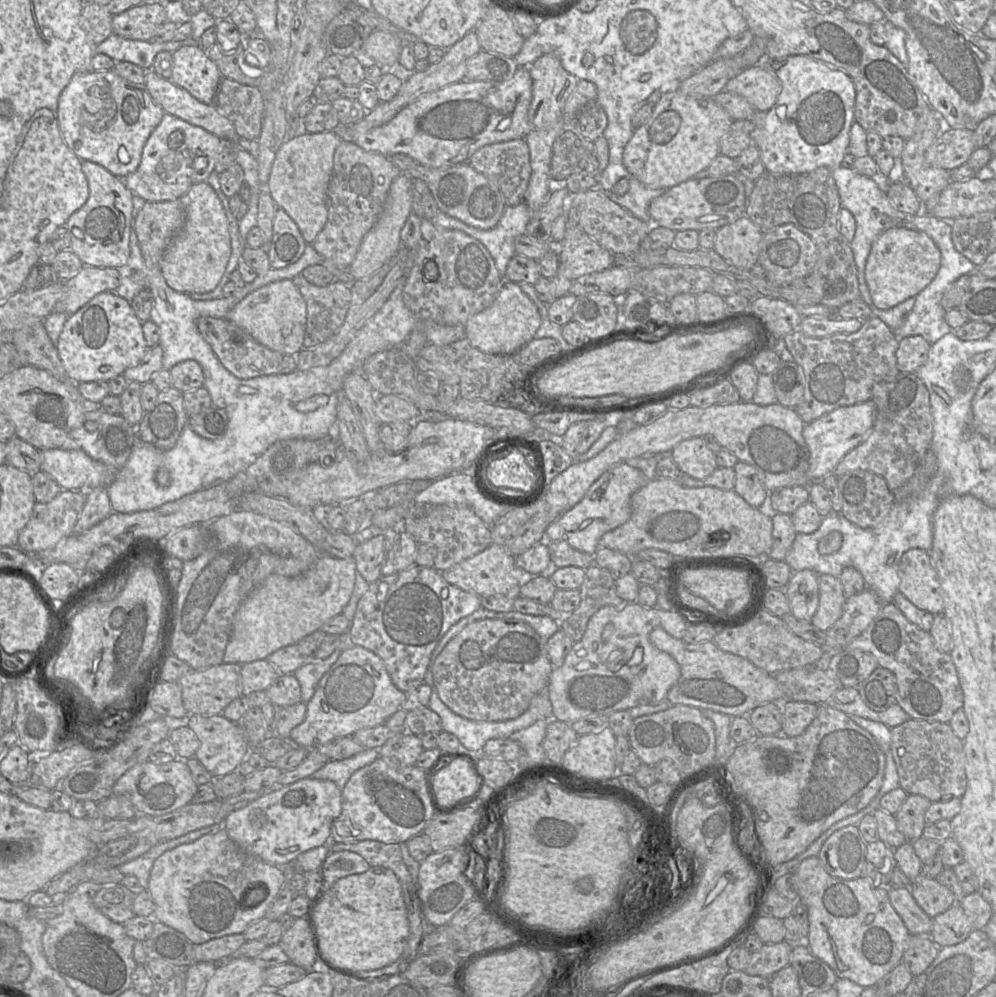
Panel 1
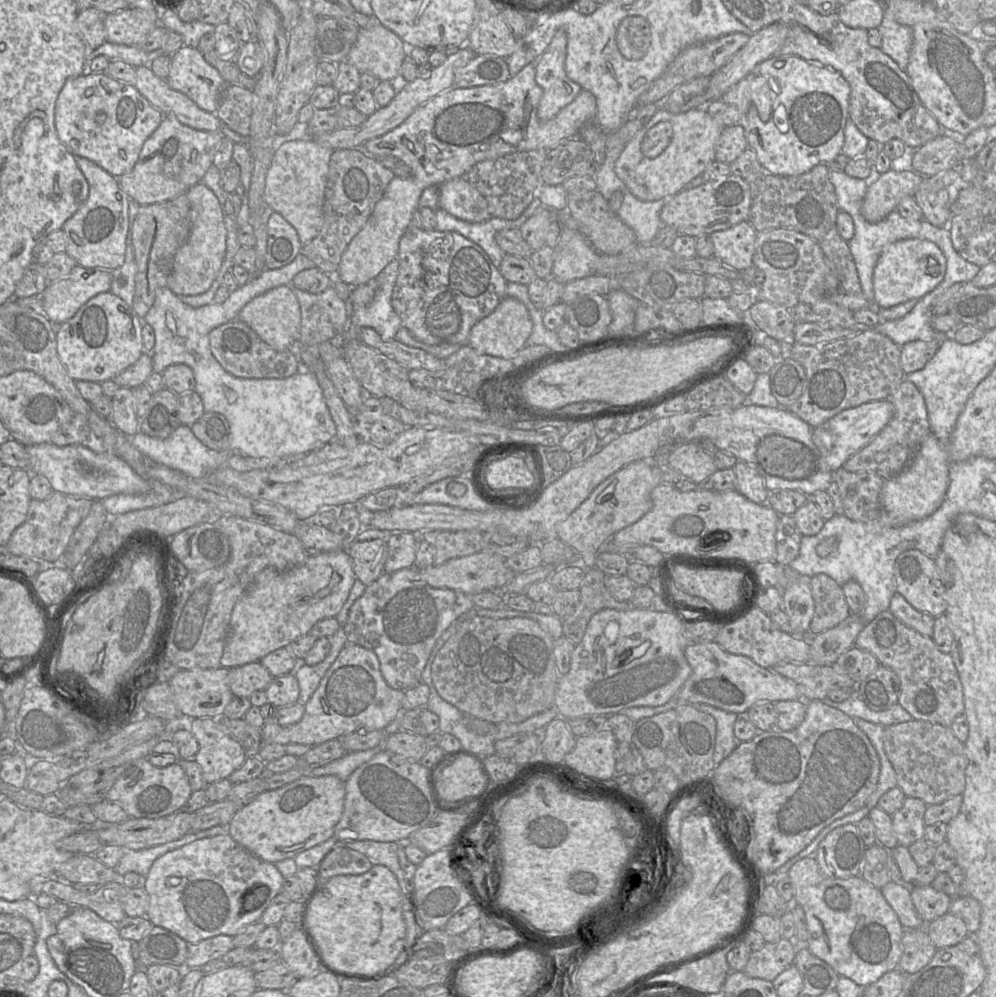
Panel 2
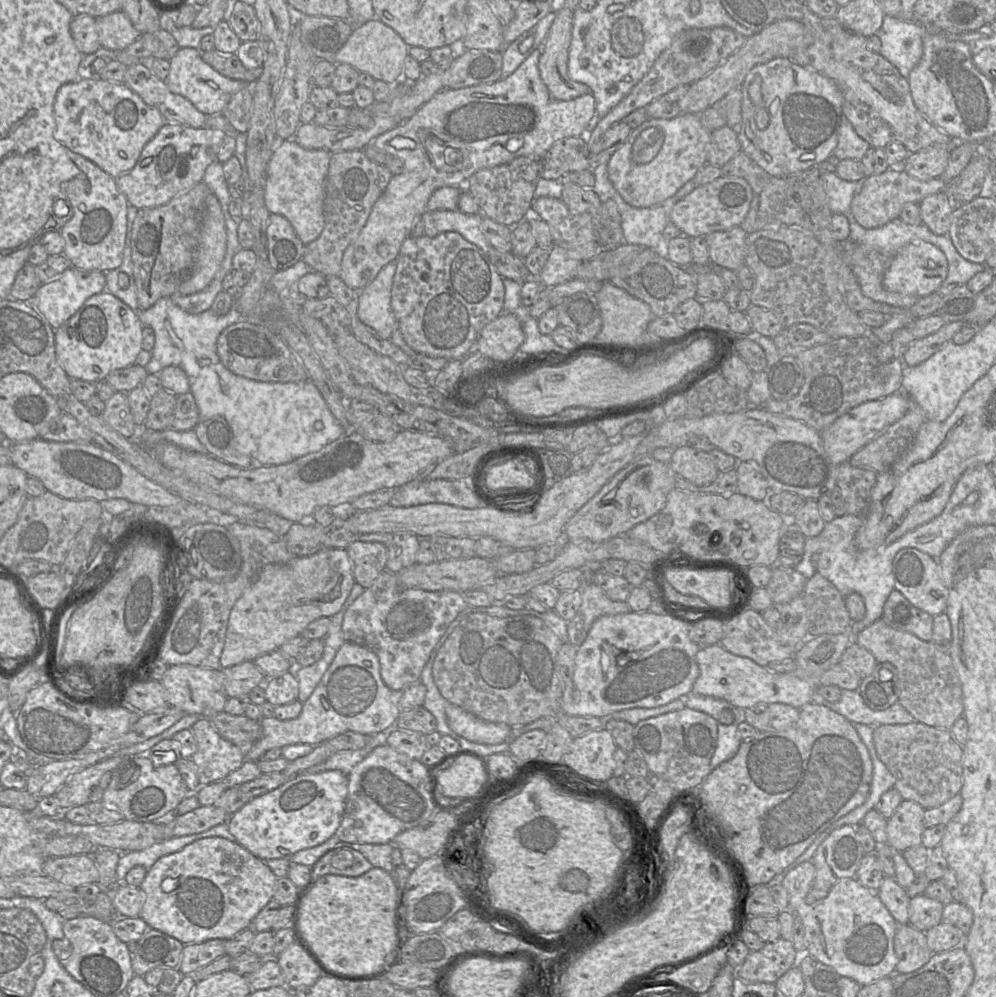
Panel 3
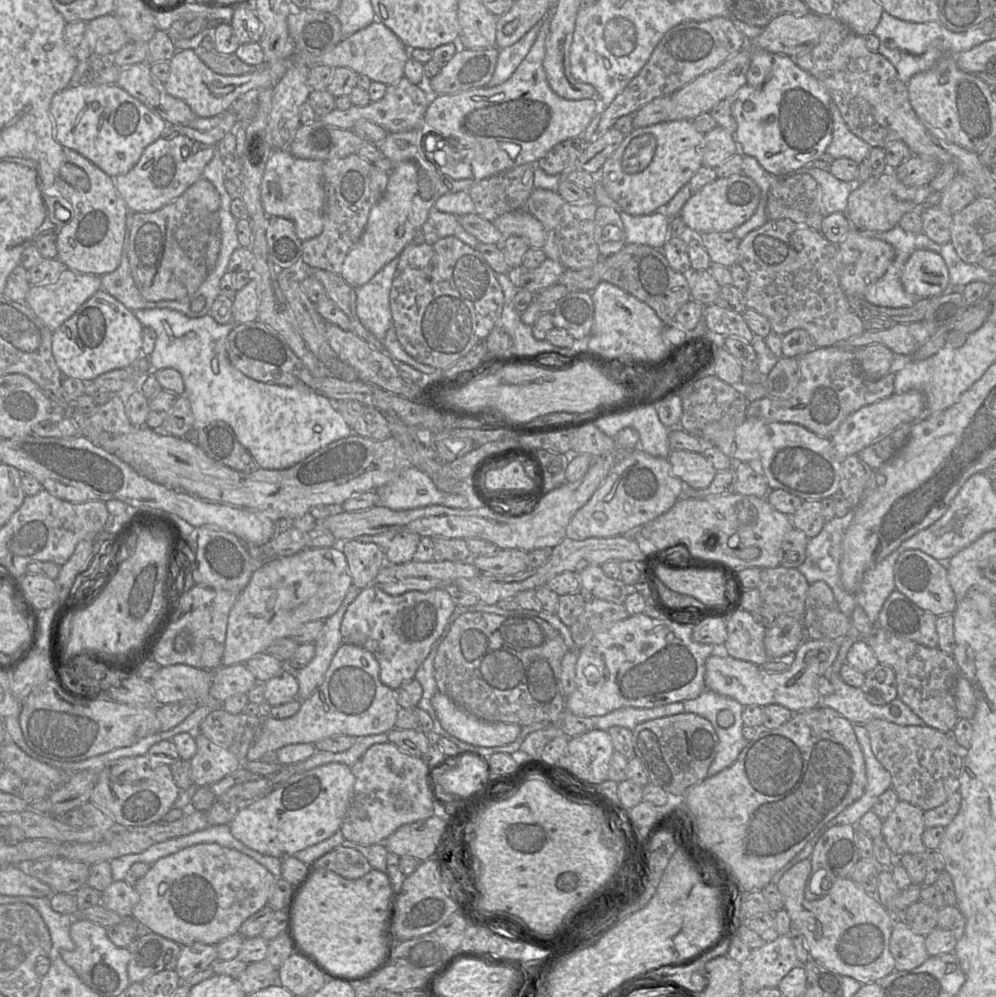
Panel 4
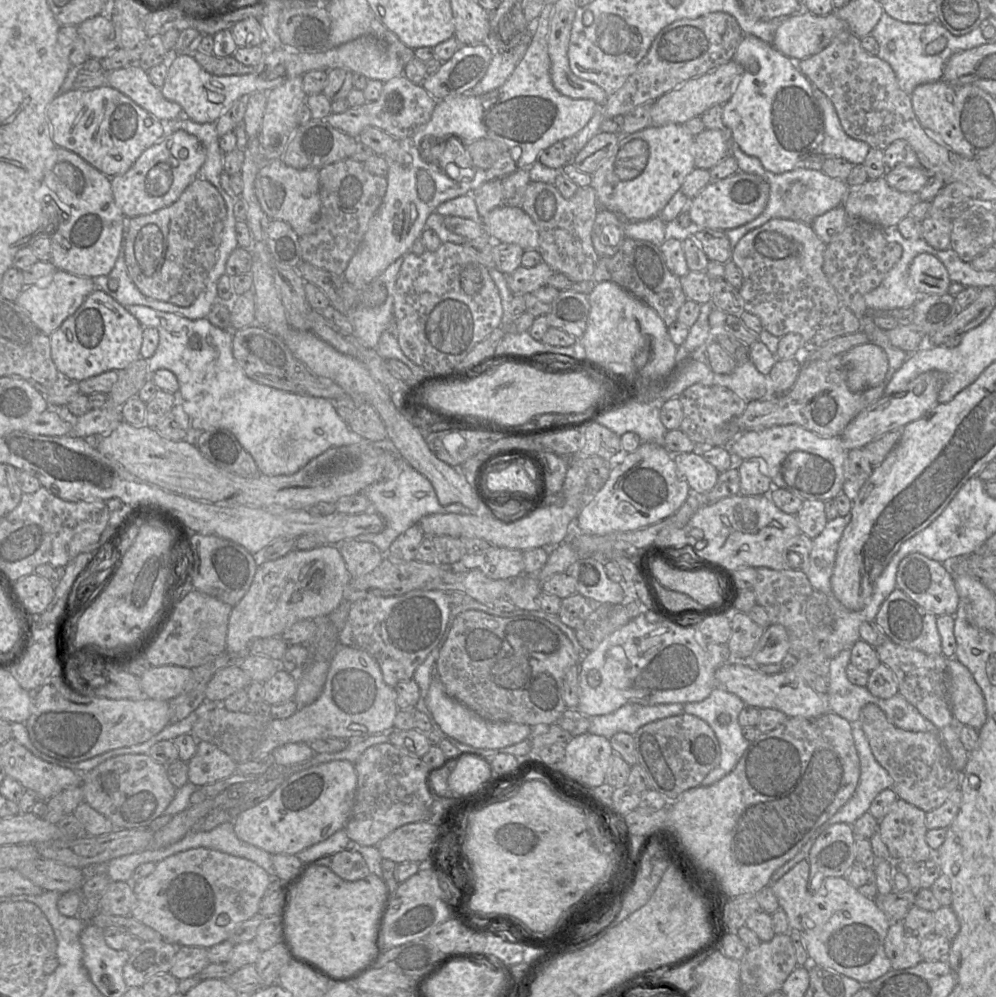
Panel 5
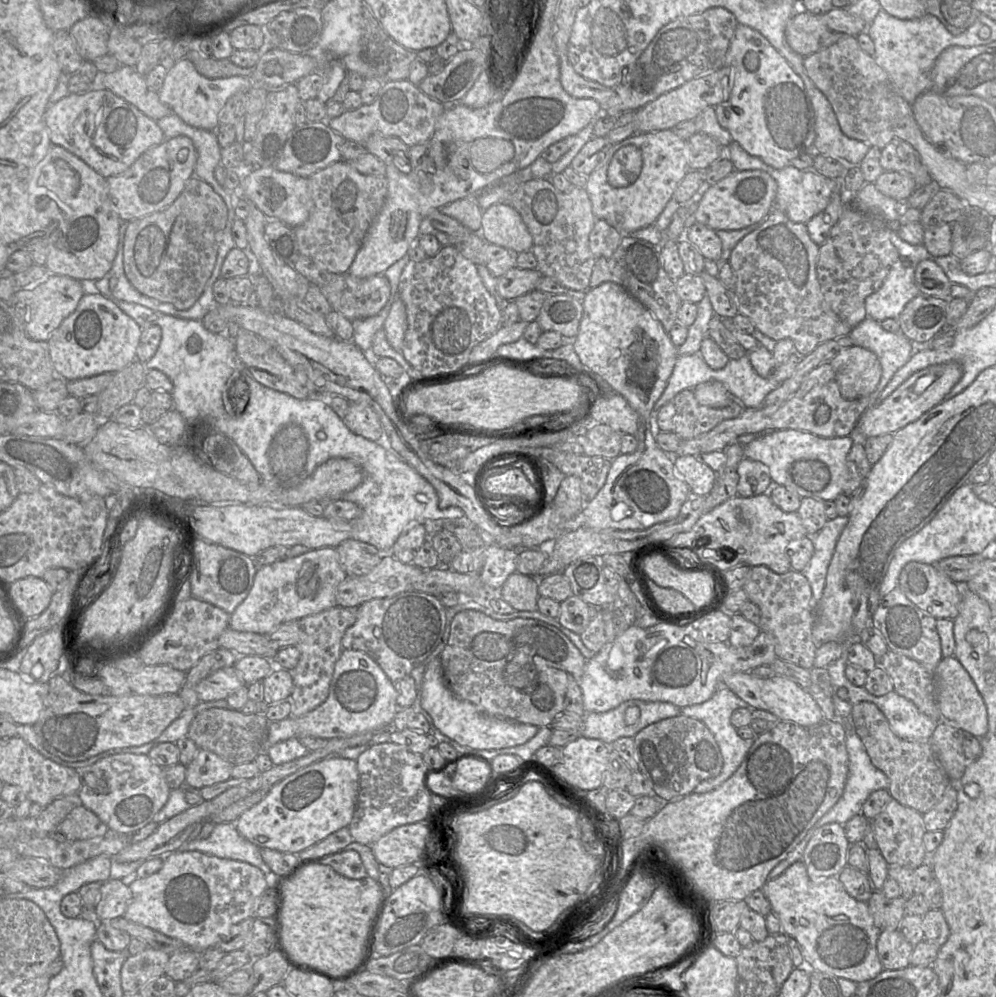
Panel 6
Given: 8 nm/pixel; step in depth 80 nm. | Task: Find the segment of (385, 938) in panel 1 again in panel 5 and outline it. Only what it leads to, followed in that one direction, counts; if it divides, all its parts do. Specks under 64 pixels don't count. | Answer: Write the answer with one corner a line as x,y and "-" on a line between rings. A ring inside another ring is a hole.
315,865
288,889
285,940
293,954
342,976
365,965
374,953
374,931
385,882
377,875
347,881
326,866

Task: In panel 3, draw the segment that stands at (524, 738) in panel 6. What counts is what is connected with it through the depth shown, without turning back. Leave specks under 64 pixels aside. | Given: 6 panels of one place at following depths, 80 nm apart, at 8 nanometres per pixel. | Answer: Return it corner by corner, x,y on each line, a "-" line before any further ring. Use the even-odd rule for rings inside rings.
447,704
446,717
448,726
456,734
475,743
500,744
511,733
509,725
482,720
454,704

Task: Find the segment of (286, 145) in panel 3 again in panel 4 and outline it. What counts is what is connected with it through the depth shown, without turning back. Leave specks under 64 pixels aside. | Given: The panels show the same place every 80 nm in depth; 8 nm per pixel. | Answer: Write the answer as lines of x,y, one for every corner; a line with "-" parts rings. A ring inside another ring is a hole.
287,148
277,149
268,159
262,177
261,203
266,215
292,221
302,242
318,236
323,230
323,164
322,160
295,158

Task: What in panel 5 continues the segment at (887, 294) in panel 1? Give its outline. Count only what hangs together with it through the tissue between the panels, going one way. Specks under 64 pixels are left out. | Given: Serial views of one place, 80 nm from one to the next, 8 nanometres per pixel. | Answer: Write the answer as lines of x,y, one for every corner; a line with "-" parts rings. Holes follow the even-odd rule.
928,253
918,254
910,264
909,275
919,296
942,295
951,284
942,262

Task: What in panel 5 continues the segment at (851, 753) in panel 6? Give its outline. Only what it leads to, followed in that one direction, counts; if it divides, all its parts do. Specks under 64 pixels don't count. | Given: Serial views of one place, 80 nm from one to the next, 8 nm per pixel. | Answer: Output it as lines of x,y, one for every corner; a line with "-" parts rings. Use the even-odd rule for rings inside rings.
853,724
852,734
860,760
860,779
854,794
845,805
843,805
831,818
829,818
814,832
810,839
805,843
805,845
792,859
790,859
788,862
786,862
783,866
781,866
772,874
770,878
770,883
775,883
798,862
804,859
808,859
809,852
816,839
828,827
840,822
852,825
858,818
860,818
865,812
869,810
872,801
882,790
892,787
893,779
874,758
867,737
859,724

